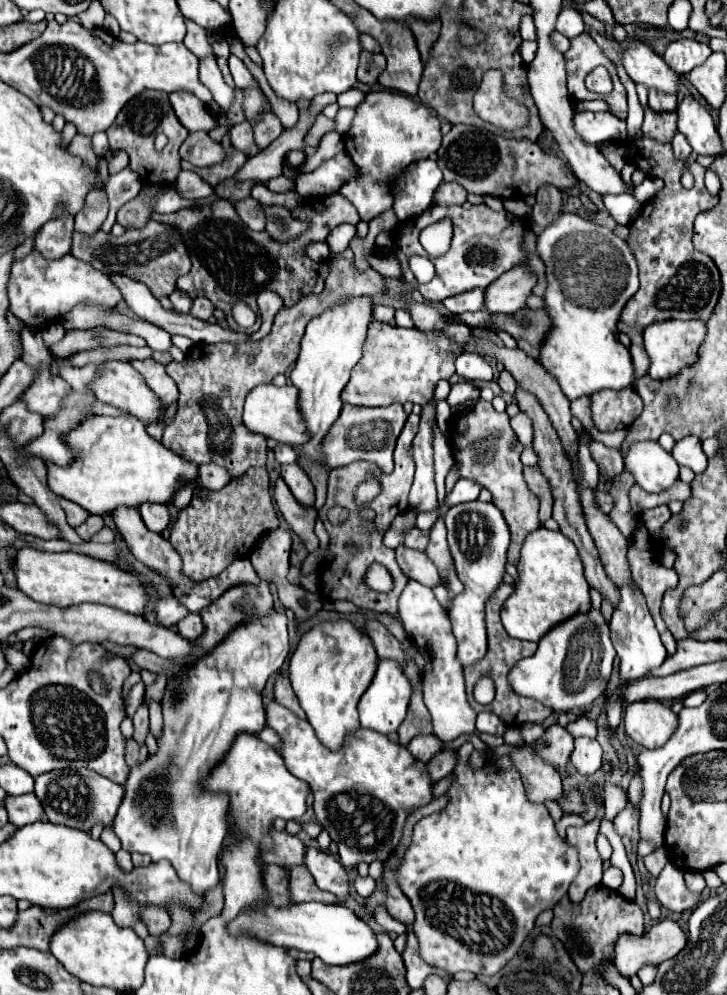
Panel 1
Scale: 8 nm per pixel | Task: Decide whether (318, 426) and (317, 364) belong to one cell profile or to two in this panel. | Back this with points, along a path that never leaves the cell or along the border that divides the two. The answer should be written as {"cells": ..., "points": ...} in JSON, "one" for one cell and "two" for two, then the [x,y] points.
{"cells":"one","points":[[319,385]]}

